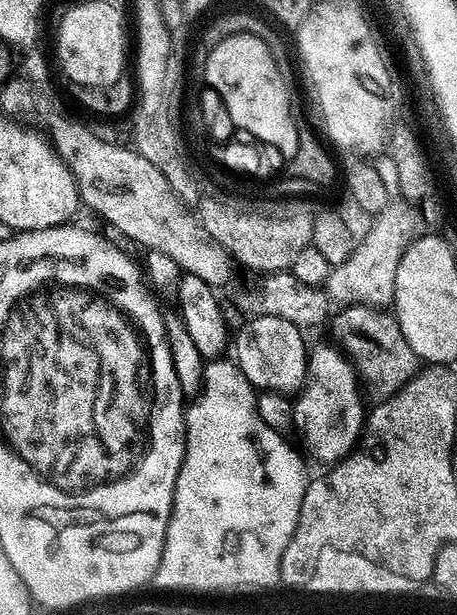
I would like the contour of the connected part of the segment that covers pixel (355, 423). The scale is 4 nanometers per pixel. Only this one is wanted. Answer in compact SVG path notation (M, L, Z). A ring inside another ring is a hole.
M317 346L308 351L309 372L300 393L293 402L293 425L301 433L305 446L321 462L336 464L355 449L365 425L366 407L361 407L362 393L356 371L346 360L341 360L329 347Z

